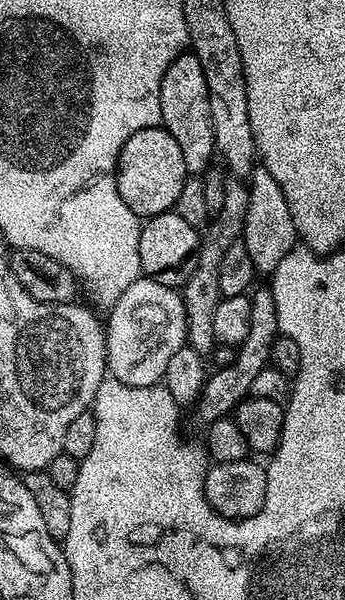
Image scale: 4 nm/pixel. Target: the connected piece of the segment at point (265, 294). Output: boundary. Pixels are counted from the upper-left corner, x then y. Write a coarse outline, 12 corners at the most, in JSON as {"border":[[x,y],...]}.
{"border":[[271,287],[250,299],[250,334],[230,366],[204,381],[194,411],[204,426],[235,413],[269,367],[278,310]]}

